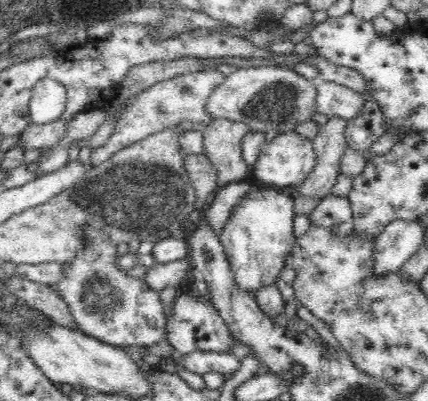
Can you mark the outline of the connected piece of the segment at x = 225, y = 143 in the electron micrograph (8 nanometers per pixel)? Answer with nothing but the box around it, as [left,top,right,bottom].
[203,119,250,188]

